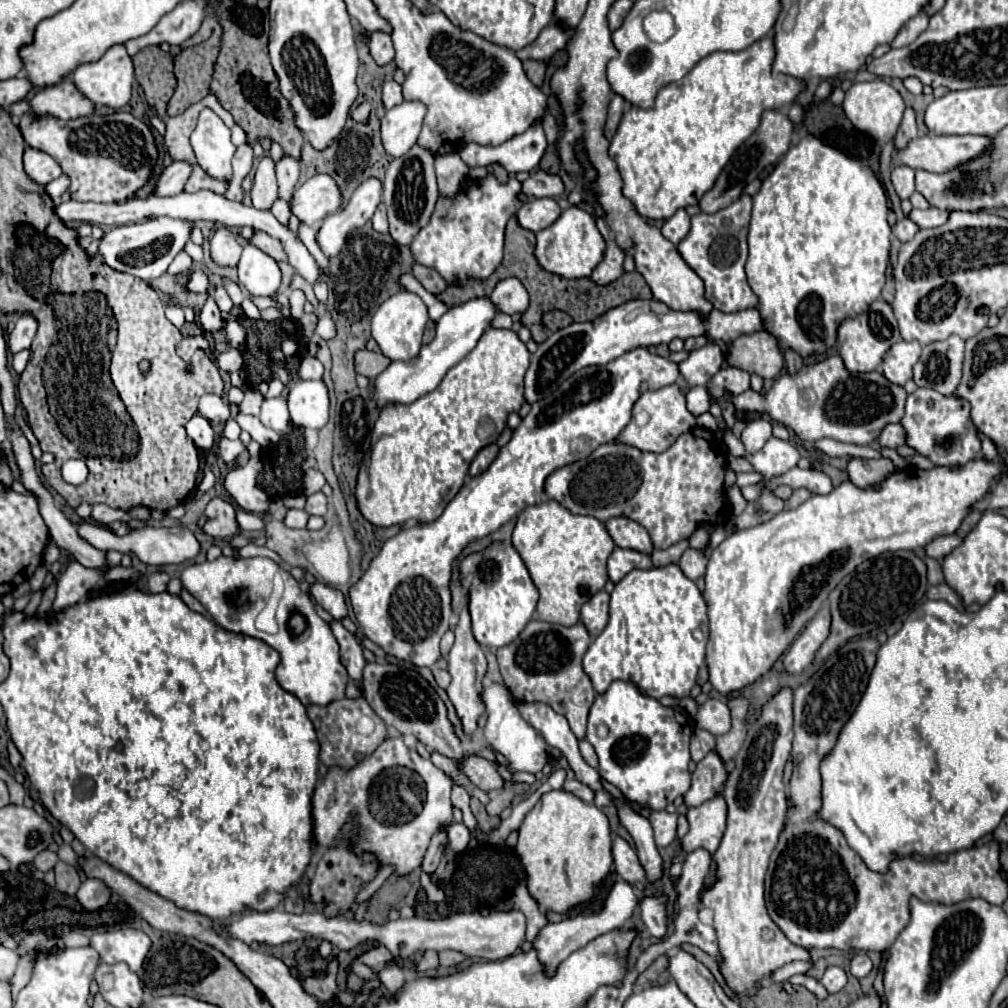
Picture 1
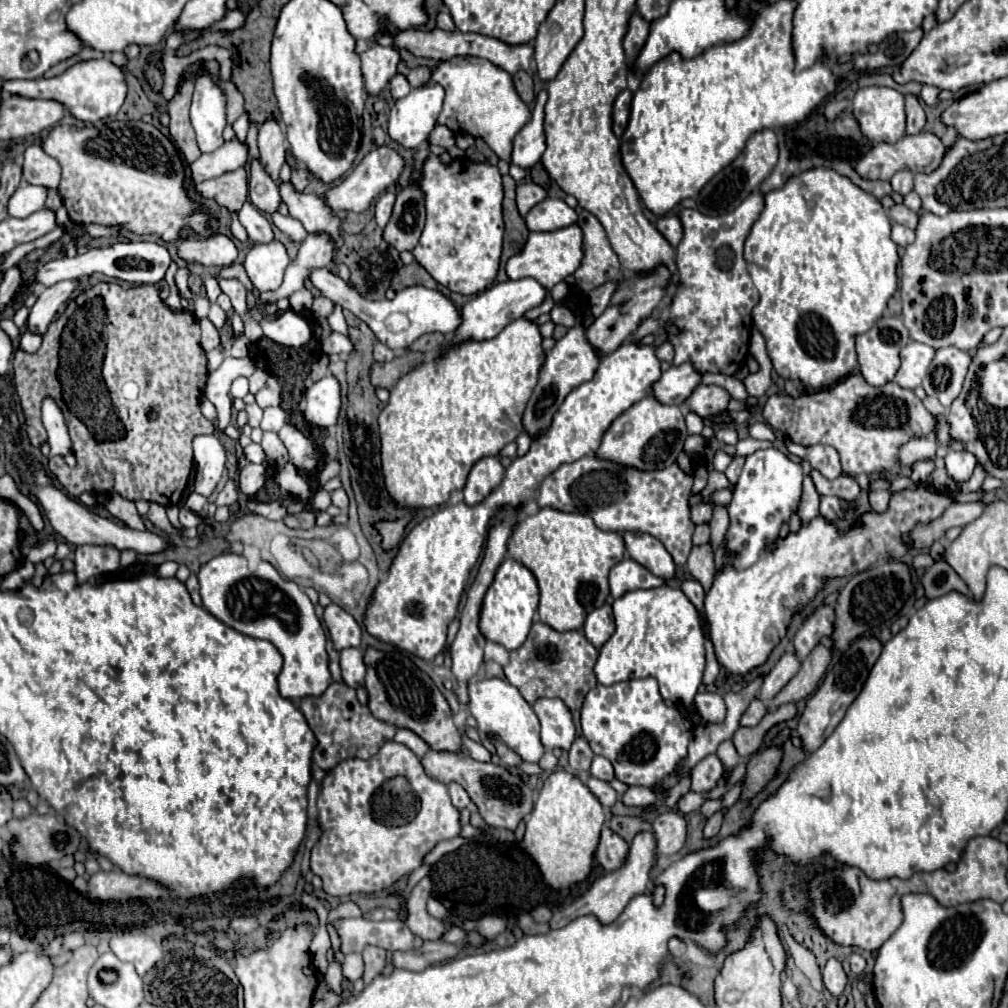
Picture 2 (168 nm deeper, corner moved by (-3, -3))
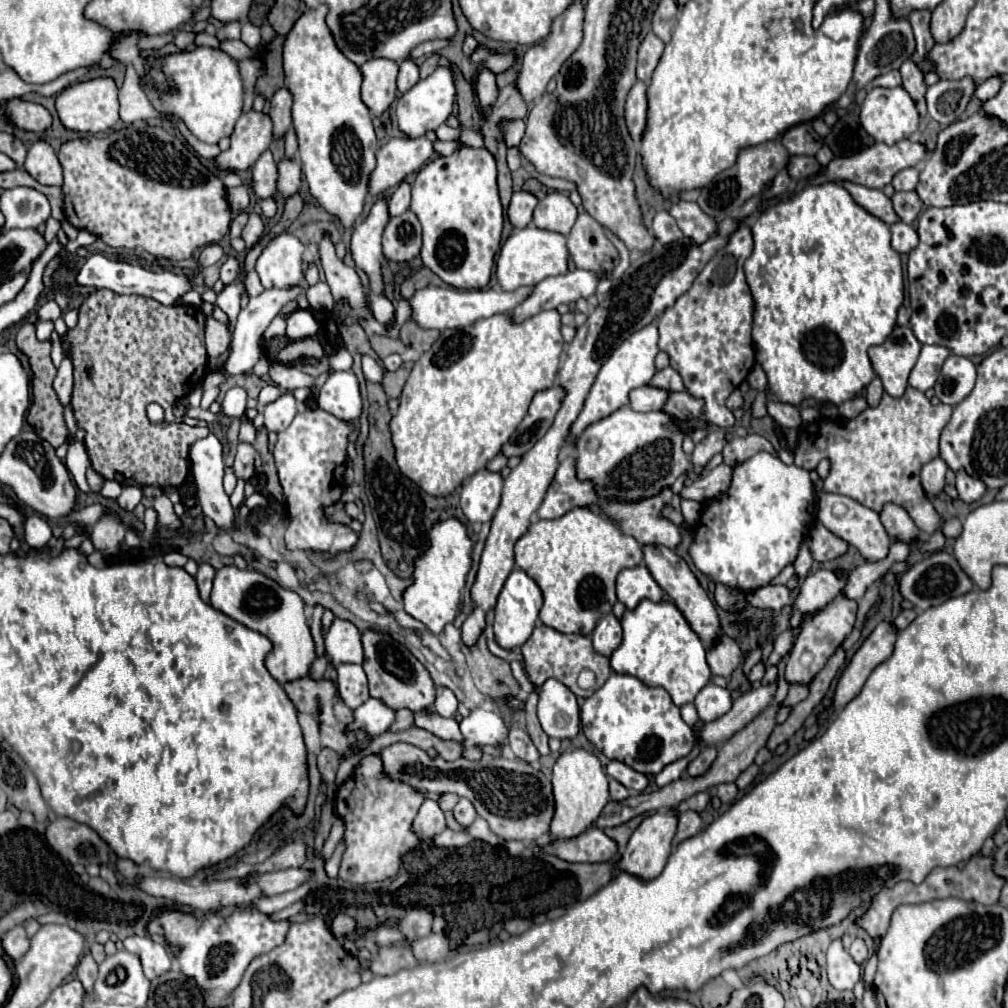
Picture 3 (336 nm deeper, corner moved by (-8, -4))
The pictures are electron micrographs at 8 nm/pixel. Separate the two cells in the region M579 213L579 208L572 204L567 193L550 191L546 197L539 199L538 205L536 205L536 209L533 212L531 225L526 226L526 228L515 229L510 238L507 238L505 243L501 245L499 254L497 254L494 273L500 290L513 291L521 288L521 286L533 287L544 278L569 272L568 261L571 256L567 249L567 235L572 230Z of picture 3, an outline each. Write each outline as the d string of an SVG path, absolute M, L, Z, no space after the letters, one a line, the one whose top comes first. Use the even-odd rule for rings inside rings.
M550 191L546 197L539 199L531 225L567 236L579 213L579 208L572 204L567 193Z
M529 225L526 228L515 229L510 238L507 238L501 245L497 259L495 259L494 273L501 291L513 291L521 286L533 287L549 276L566 274L569 272L570 258L567 236Z

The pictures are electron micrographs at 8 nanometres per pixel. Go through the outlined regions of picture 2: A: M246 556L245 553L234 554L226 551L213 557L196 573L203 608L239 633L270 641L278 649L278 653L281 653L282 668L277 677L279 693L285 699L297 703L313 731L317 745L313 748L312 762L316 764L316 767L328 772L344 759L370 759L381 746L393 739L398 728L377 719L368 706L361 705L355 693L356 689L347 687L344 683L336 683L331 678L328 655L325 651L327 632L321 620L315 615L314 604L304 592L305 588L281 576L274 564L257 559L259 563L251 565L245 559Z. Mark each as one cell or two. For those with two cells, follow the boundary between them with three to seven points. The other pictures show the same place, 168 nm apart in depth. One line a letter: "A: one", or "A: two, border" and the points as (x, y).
A: two, border (333, 681), (322, 693), (307, 694), (301, 697), (298, 702)

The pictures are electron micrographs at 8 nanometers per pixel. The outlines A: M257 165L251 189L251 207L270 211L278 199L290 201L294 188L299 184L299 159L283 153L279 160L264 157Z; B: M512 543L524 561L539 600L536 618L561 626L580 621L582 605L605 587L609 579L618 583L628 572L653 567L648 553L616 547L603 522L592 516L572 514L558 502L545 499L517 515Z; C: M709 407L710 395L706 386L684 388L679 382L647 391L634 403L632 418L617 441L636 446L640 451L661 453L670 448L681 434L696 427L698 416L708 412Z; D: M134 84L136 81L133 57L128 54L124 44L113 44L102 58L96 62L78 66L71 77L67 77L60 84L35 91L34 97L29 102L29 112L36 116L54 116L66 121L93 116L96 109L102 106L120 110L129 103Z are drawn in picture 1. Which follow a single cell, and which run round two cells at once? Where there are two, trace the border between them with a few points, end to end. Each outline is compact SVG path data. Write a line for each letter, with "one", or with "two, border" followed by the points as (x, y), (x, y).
A: two, border (274, 161), (274, 174), (280, 197)
B: two, border (615, 546), (606, 560), (609, 578)
C: two, border (686, 388), (684, 391), (686, 407), (696, 418)
D: two, border (71, 76), (73, 83), (97, 107)

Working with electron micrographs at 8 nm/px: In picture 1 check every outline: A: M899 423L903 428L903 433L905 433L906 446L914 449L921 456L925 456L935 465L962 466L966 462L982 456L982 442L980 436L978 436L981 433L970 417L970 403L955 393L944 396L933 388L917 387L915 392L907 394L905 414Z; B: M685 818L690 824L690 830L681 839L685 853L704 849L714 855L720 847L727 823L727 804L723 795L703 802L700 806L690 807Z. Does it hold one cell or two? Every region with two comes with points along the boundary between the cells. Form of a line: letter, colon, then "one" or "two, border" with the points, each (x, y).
A: one
B: one

